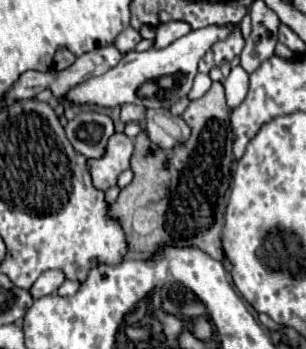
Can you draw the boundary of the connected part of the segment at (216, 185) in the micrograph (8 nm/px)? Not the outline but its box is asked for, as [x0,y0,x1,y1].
[107,82,233,260]

